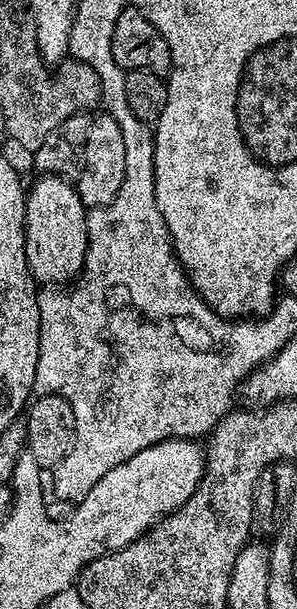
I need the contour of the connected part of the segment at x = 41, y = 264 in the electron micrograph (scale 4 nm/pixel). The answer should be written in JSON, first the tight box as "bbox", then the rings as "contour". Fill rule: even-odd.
{"bbox":[25,173,88,283],"contour":[[[44,173],[36,178],[25,194],[25,260],[36,283],[74,283],[82,275],[87,251],[88,207],[84,206],[78,189],[66,177]]]}

